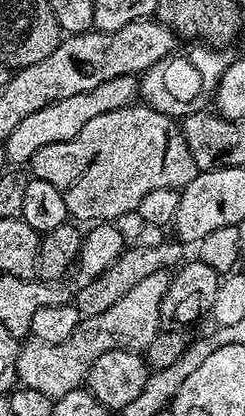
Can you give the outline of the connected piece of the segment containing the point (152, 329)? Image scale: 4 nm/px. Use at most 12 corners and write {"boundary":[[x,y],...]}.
{"boundary":[[172,274],[134,284],[62,344],[20,347],[19,385],[53,400],[102,352],[147,351]]}

